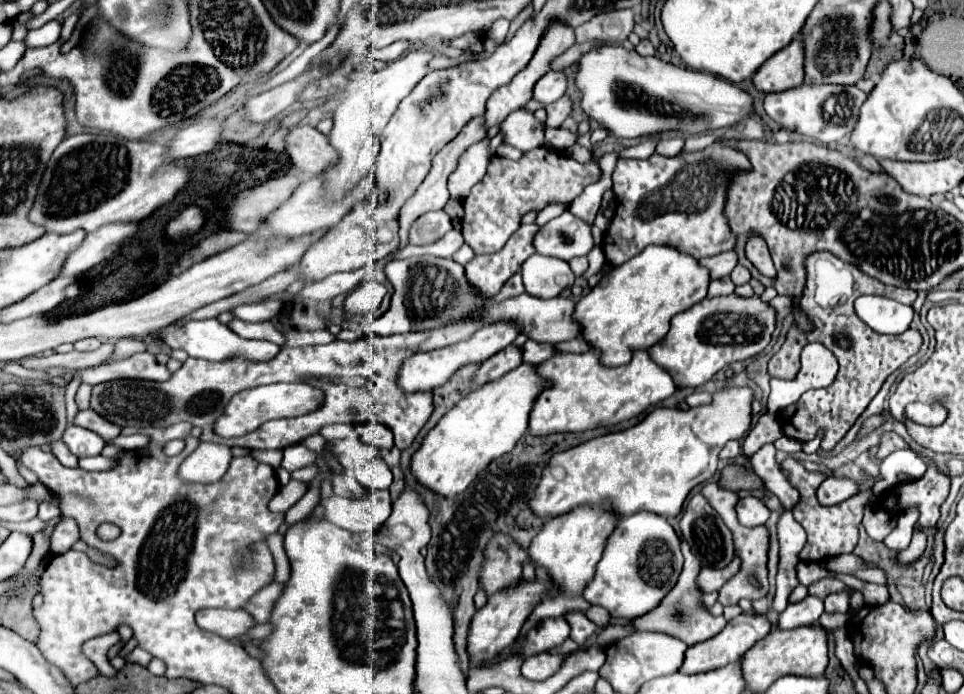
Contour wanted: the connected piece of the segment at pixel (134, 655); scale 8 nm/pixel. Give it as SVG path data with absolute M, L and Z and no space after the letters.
M134 648L134 650L132 650L130 654L126 654L124 658L126 658L127 662L138 663L146 667L149 664L152 656L150 656L146 650L142 650L142 648Z

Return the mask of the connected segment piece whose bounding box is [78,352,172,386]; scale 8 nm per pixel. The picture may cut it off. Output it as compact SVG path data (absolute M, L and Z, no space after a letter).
M150 352L134 354L132 358L126 358L122 362L114 364L100 364L94 368L78 370L82 376L82 382L88 384L102 384L108 380L154 380L154 382L166 382L170 378L170 370L156 362L156 356Z

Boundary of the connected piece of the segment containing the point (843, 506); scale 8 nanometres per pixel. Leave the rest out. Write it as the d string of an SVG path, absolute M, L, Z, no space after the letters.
M786 458L780 464L780 468L790 472L790 484L800 492L800 502L794 506L794 518L802 524L802 528L808 534L808 542L802 548L802 552L798 554L800 560L804 560L804 562L820 562L820 560L826 560L830 556L838 556L838 554L852 552L854 546L858 544L858 526L862 522L864 506L871 496L872 490L862 490L856 496L836 505L822 506L818 502L818 498L816 498L816 490L828 478L826 474L806 470L794 458Z

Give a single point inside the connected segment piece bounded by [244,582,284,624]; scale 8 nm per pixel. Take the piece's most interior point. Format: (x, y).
(260, 606)

